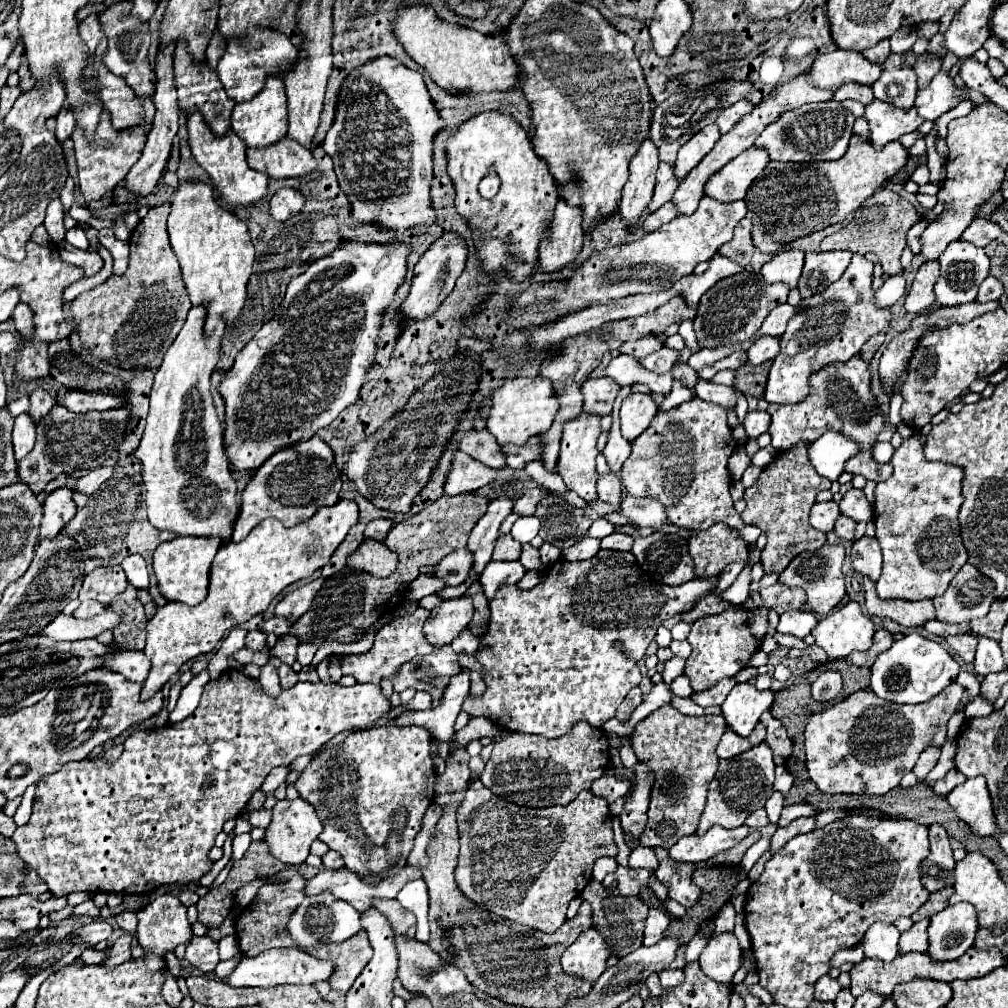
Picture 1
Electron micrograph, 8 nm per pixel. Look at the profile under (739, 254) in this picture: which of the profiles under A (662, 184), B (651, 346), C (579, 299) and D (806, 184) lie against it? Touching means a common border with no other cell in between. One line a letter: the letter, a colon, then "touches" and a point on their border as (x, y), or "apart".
A: apart
B: apart
C: touches (732, 237)
D: touches (751, 231)

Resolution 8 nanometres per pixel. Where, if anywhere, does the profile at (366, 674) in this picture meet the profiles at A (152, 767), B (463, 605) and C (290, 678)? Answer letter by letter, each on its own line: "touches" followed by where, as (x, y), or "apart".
A: touches (368, 682)
B: touches (423, 632)
C: apart

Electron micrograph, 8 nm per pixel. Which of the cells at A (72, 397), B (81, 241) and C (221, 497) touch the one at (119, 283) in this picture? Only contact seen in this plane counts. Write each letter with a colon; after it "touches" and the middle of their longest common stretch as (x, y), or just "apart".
A: apart
B: apart
C: touches (174, 339)

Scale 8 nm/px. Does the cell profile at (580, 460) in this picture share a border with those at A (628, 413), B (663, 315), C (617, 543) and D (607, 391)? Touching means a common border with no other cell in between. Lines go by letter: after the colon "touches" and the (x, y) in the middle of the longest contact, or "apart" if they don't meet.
A: apart
B: touches (561, 436)
C: apart
D: touches (592, 413)

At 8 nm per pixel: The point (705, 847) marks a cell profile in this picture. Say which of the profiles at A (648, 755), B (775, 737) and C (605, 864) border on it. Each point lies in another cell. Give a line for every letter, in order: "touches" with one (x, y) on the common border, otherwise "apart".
A: touches (679, 839)
B: apart
C: apart

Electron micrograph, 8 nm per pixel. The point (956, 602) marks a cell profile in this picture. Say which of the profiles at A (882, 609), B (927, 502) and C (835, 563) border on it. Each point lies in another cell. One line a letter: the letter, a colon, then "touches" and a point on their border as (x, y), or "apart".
A: touches (934, 608)
B: touches (949, 582)
C: apart

